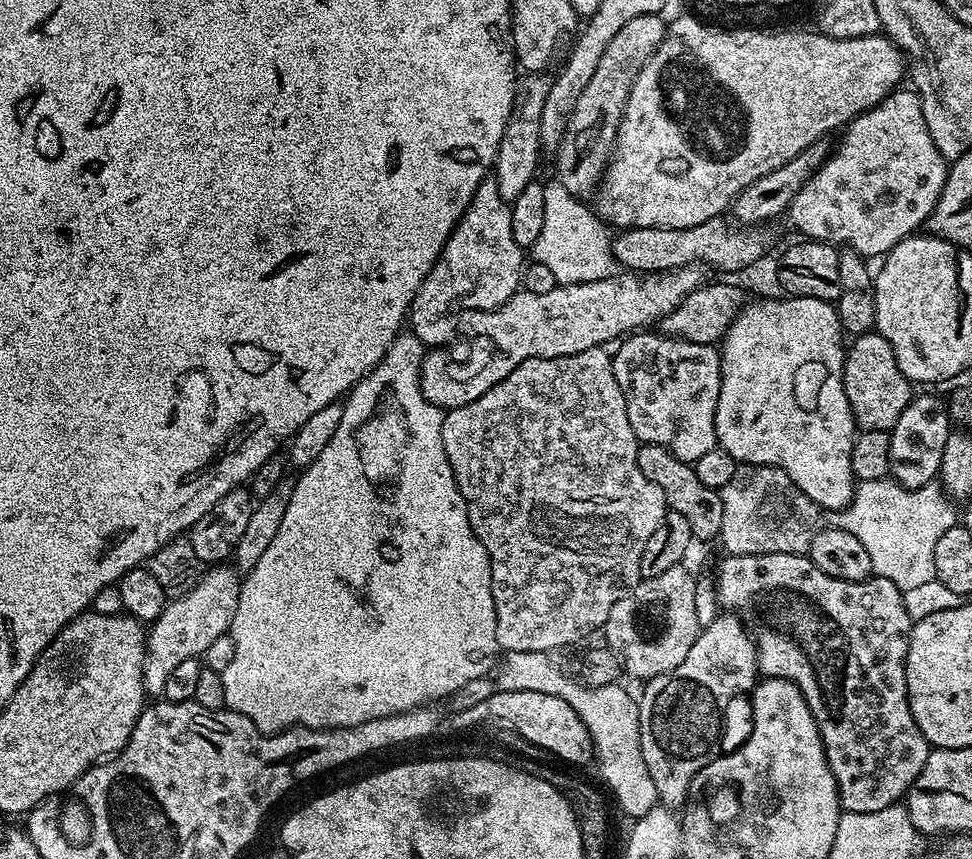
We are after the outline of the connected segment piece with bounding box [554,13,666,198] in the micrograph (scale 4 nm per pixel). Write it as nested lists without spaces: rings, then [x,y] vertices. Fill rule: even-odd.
[[[643,14],[633,18],[623,26],[610,44],[603,51],[602,58],[595,67],[591,81],[586,90],[579,95],[574,112],[570,115],[561,144],[554,153],[556,159],[555,179],[566,186],[566,190],[577,198],[588,198],[595,193],[604,172],[608,168],[616,147],[616,135],[620,120],[624,117],[626,98],[646,62],[658,50],[666,31],[666,20],[663,15]]]

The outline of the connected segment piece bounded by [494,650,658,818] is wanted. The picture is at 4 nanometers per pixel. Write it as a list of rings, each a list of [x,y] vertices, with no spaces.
[[[514,650],[504,652],[494,668],[494,683],[502,692],[510,690],[538,690],[538,694],[561,696],[582,718],[586,730],[592,736],[594,756],[600,759],[600,776],[608,783],[610,791],[616,795],[620,808],[631,818],[647,814],[657,807],[658,797],[654,778],[642,762],[640,749],[640,709],[635,695],[631,696],[619,683],[588,688],[575,679],[567,680],[564,672],[552,661],[547,652],[538,650]]]

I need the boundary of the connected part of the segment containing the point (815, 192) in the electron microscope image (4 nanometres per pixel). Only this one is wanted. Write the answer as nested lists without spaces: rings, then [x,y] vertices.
[[[897,90],[886,96],[875,108],[856,117],[843,129],[842,135],[844,141],[837,148],[835,145],[824,165],[809,178],[802,190],[798,190],[798,194],[794,194],[794,202],[788,207],[786,216],[792,219],[801,237],[826,240],[833,246],[847,246],[865,258],[880,258],[927,221],[944,189],[949,165],[934,144],[930,130],[926,130],[920,97],[912,90]]]

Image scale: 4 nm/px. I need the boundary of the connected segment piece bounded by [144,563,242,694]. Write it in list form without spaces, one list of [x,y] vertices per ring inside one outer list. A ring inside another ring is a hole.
[[[227,563],[209,567],[199,582],[186,595],[172,598],[165,603],[162,614],[151,625],[146,639],[148,649],[144,655],[145,693],[163,693],[172,671],[186,658],[200,658],[210,645],[231,629],[234,610],[238,610],[238,598],[242,576]]]

